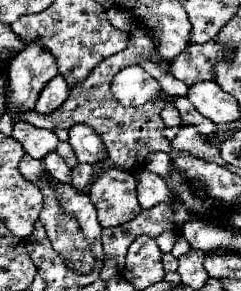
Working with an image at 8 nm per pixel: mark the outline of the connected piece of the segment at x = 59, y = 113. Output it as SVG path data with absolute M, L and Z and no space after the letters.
M133 24L131 26L131 36L129 36L129 46L109 58L105 58L83 82L79 82L77 86L73 86L69 90L67 100L53 112L49 114L39 114L35 110L25 110L21 112L23 120L37 126L37 128L47 128L47 130L55 130L55 128L71 128L73 124L87 124L91 126L101 140L105 142L107 148L107 156L109 160L117 166L117 168L125 168L125 170L135 170L139 166L145 164L145 158L149 152L155 150L163 150L163 152L171 152L171 142L163 136L163 120L161 120L161 110L165 108L163 100L157 102L147 102L139 108L125 108L121 104L117 104L117 100L113 98L113 94L109 92L109 84L113 80L113 76L125 68L125 64L137 64L139 58L145 56L153 62L157 62L157 58L153 56L153 44L149 44L149 38L145 36L145 32Z

